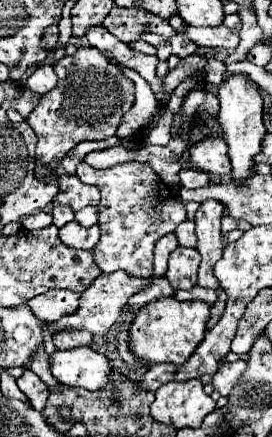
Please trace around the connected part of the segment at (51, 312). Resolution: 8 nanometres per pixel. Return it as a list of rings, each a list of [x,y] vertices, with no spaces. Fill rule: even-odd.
[[[48,290],[42,296],[32,298],[28,306],[32,308],[36,318],[56,322],[58,318],[74,314],[74,310],[78,310],[78,298],[80,294],[72,290]]]

